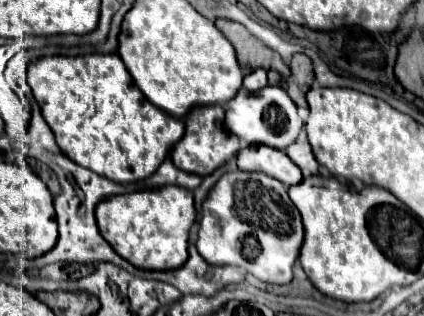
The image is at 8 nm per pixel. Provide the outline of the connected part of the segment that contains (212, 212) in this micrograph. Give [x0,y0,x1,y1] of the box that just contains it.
[197,173,303,285]

